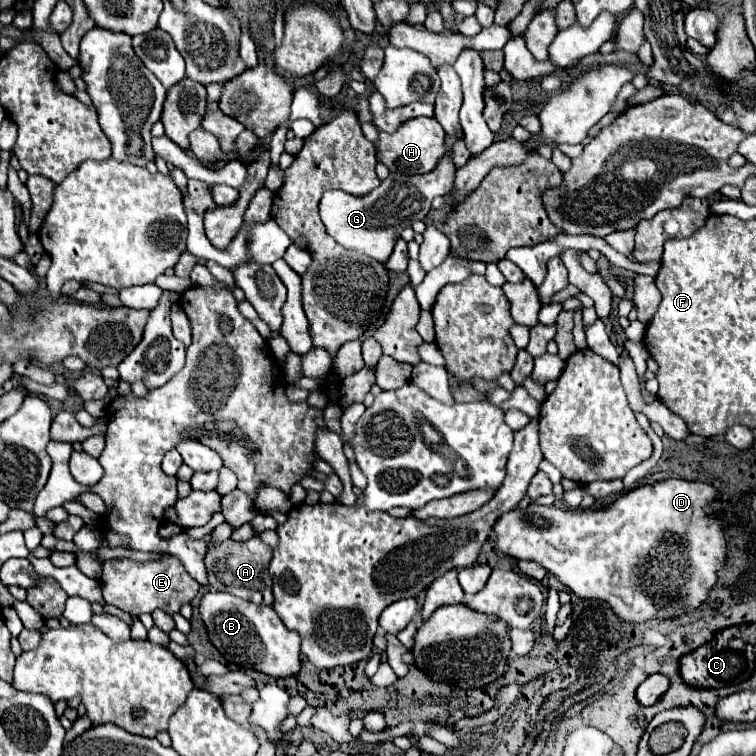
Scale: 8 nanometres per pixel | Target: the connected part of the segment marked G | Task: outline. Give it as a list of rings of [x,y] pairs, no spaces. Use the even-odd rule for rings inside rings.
[[[450,152],[438,162],[436,170],[424,176],[402,176],[388,174],[382,184],[366,194],[364,198],[354,198],[352,194],[344,194],[340,190],[328,190],[320,200],[320,218],[326,226],[326,232],[344,248],[358,250],[366,256],[376,258],[378,262],[386,262],[394,250],[400,232],[412,226],[416,220],[426,220],[430,212],[430,204],[436,196],[444,196],[452,190],[456,168],[450,162]]]

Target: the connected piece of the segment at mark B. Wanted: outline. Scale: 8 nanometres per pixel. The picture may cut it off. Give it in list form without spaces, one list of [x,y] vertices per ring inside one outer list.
[[[206,592],[200,604],[200,616],[208,628],[210,642],[218,652],[240,668],[264,672],[274,678],[288,678],[300,672],[300,636],[290,632],[272,606],[258,606],[226,592]]]

